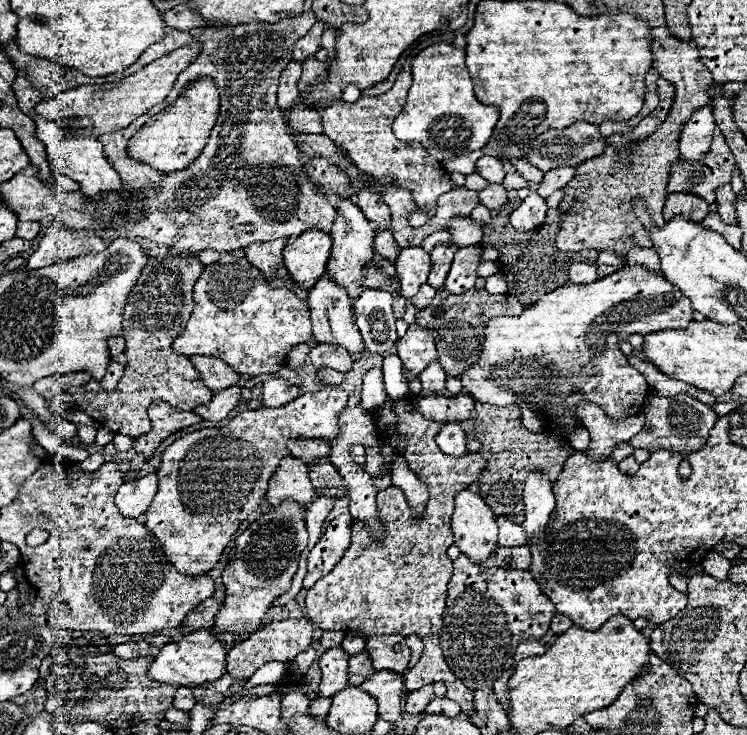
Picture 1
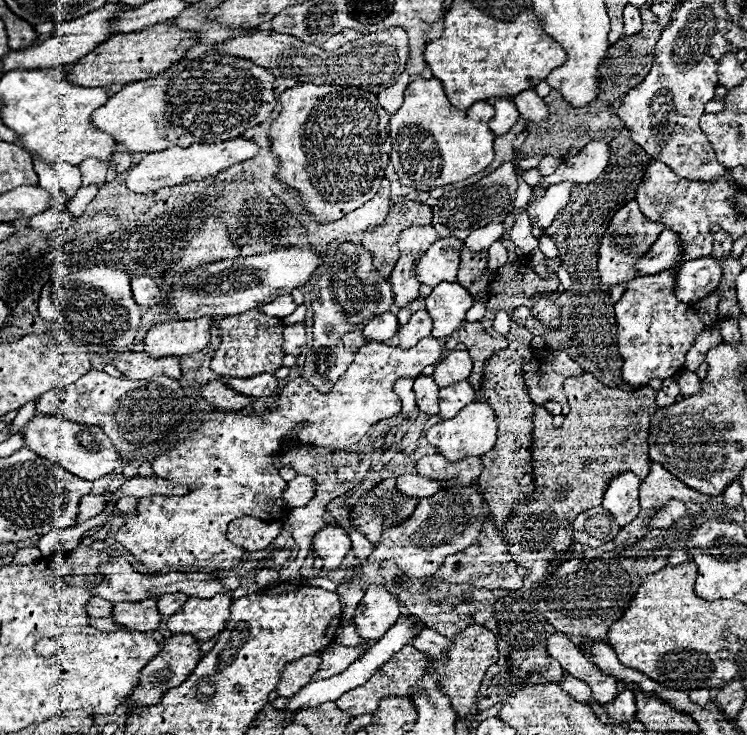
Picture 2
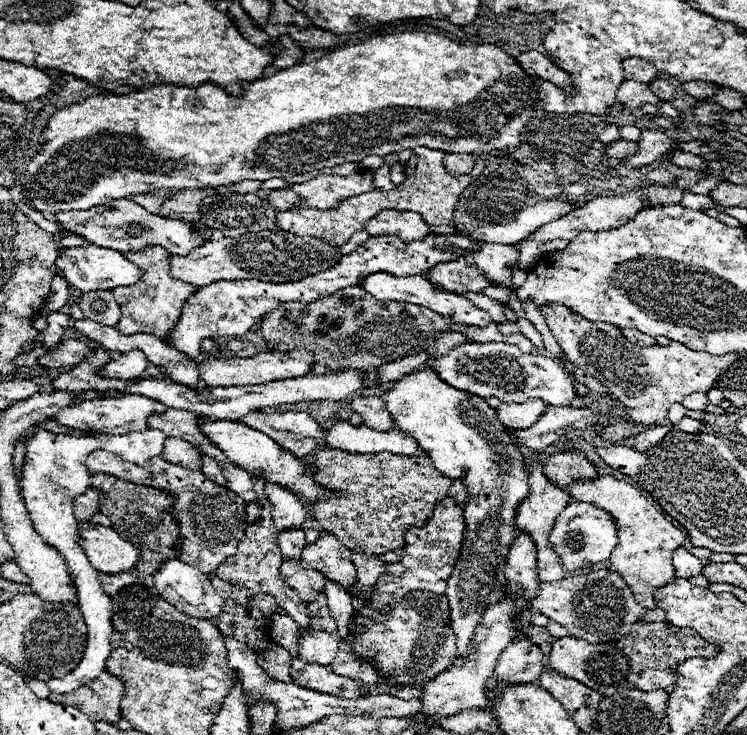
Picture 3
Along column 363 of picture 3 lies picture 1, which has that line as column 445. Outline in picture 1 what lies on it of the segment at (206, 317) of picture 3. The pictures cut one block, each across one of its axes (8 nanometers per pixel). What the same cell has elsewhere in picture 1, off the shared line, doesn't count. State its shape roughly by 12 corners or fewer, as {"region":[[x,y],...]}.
{"region":[[440,244],[430,252],[430,286],[444,286],[456,246]]}

